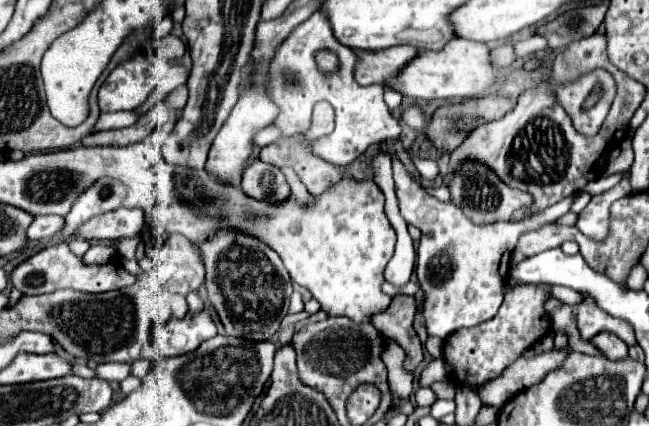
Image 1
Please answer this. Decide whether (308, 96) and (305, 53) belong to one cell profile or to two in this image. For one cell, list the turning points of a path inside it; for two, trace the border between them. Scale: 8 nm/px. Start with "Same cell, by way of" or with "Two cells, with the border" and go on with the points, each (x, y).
Same cell, by way of (303, 75)

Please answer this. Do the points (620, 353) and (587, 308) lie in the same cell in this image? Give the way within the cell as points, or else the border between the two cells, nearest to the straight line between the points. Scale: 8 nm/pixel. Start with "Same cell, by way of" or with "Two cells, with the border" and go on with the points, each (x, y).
Two cells, with the border (593, 339), (599, 332), (612, 332), (619, 336), (628, 347)

